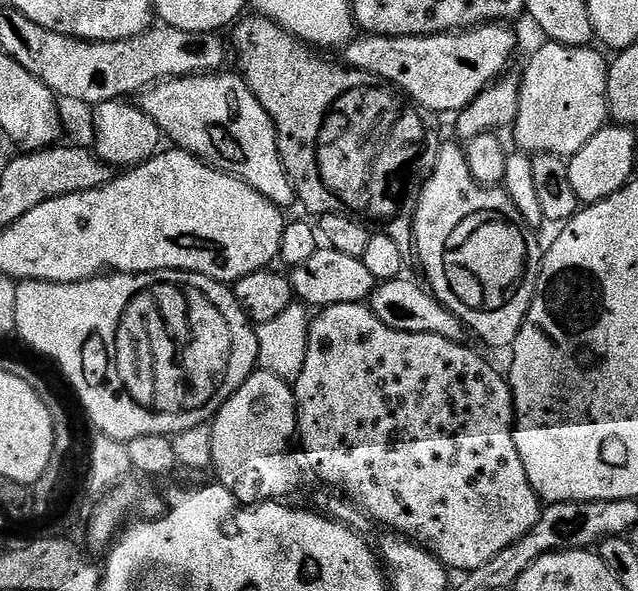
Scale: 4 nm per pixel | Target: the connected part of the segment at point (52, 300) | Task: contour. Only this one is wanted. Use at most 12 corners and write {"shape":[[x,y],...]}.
{"shape":[[196,271],[17,286],[17,335],[123,444],[204,426],[257,369]]}

